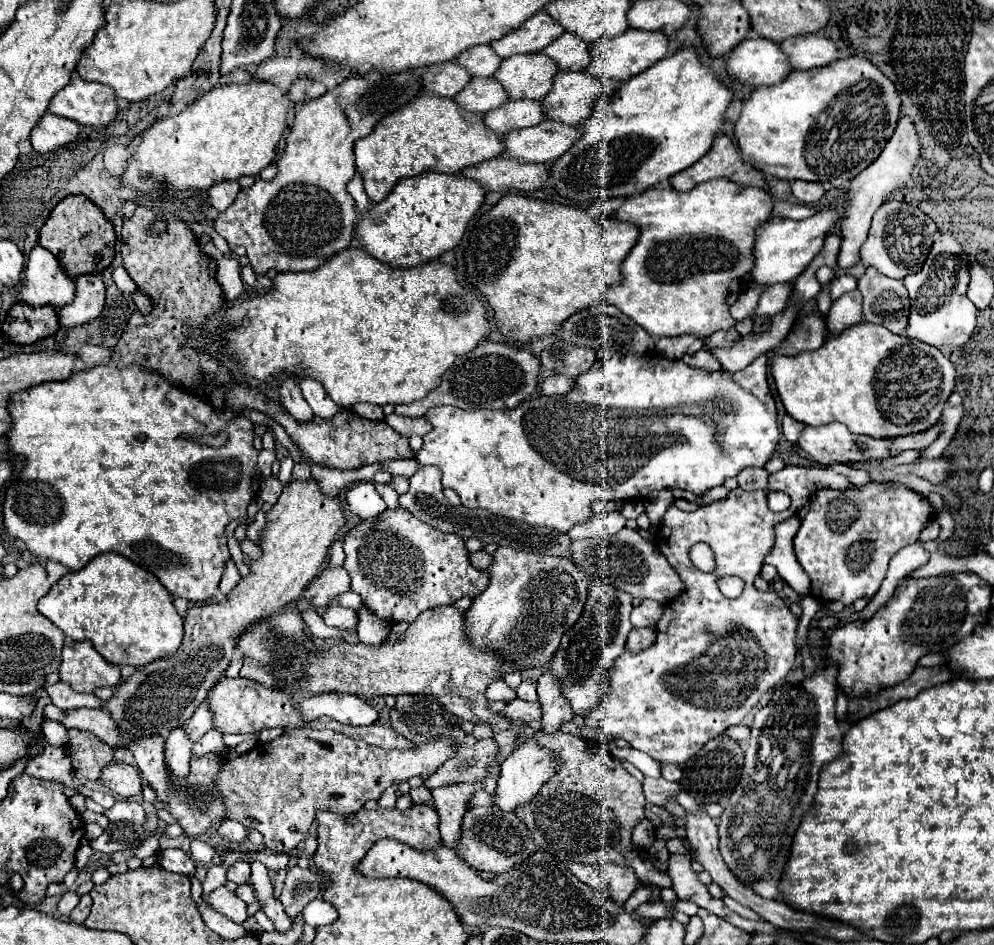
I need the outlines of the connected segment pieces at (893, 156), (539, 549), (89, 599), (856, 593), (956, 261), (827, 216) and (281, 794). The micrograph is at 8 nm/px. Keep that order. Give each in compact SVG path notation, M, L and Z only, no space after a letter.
M901 118L899 124L897 124L895 134L887 142L887 146L883 148L879 158L851 180L851 186L849 186L849 190L845 194L845 202L843 202L841 222L839 222L841 224L843 242L841 242L841 250L839 250L839 258L837 258L837 268L847 270L847 268L851 268L851 266L861 262L859 248L867 240L869 224L871 224L871 218L873 218L875 210L883 204L883 200L887 196L893 194L893 190L897 186L901 186L903 182L909 180L911 170L913 170L913 166L915 166L915 162L919 158L919 148L921 148L921 138L917 136L915 124L909 118Z
M423 466L419 468L411 478L409 478L409 490L399 496L399 506L409 510L415 518L423 520L425 524L441 530L441 532L451 532L461 538L479 538L481 542L497 544L497 546L509 546L521 552L535 552L535 554L551 554L551 556L567 556L569 548L569 536L555 532L551 528L541 528L541 526L529 526L525 522L517 520L507 520L503 516L495 516L487 510L471 510L465 506L451 506L447 504L443 496L443 486L441 486L441 472L435 466Z
M99 554L93 558L85 568L67 572L57 584L51 586L47 596L43 596L37 604L39 612L49 618L57 628L65 632L65 636L73 640L89 638L95 650L111 664L129 664L139 668L141 664L149 664L151 660L159 660L163 656L171 656L177 652L183 640L183 618L177 614L173 606L171 594L159 584L159 580L143 570L137 568L131 560L121 554Z
M867 484L867 486L851 486L847 492L835 492L831 488L819 490L811 504L809 512L801 522L801 528L795 536L795 554L803 570L811 578L811 596L823 602L839 600L845 606L851 606L855 600L867 596L873 598L879 590L887 564L893 554L897 554L903 546L909 546L919 540L921 530L933 520L935 510L925 496L909 490L903 484L885 486L885 484Z
M941 234L935 240L929 258L925 260L921 272L907 276L903 282L909 290L911 310L907 336L921 340L925 344L945 348L945 346L963 346L975 330L977 308L965 296L969 286L969 264L963 264L963 246L955 240L953 234Z
M823 210L807 220L789 220L789 218L769 218L759 226L755 234L755 268L747 280L755 286L773 286L781 282L793 282L823 248L827 230L835 224L839 210Z
M295 728L295 730L285 730L285 734L279 736L277 740L273 740L273 742L263 742L263 744L259 742L253 750L241 754L241 756L235 758L235 760L225 762L223 768L221 768L221 770L217 772L217 776L215 776L215 788L217 788L217 792L223 796L223 804L225 804L225 808L227 808L227 818L237 820L237 822L241 822L241 824L247 826L247 828L259 830L261 836L263 836L263 842L265 842L265 846L267 846L269 850L273 850L273 852L291 852L291 850L305 838L305 834L309 832L311 824L315 822L317 810L329 810L329 812L335 812L335 814L353 814L353 812L361 810L367 800L377 800L385 788L389 788L389 786L393 786L393 784L397 784L397 782L405 782L405 780L409 780L409 778L413 778L413 776L421 776L421 774L431 776L431 774L433 774L445 760L449 760L451 756L455 756L455 742L453 742L453 746L451 746L451 738L441 738L441 740L429 742L429 744L419 744L419 746L417 746L415 750L411 750L411 752L399 752L399 750L381 750L381 748L363 744L363 740L351 740L351 738L343 736L343 734L333 732L333 730L327 730L327 728L323 728L323 730L313 730L313 728L305 728L305 730L303 730L303 728Z

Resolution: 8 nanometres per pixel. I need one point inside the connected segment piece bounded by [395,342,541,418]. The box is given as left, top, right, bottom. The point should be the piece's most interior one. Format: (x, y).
(491, 376)

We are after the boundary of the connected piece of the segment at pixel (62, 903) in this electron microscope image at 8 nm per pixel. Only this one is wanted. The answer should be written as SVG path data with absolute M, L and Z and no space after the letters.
M69 890L69 892L65 892L63 898L59 900L59 912L61 912L61 914L69 914L77 904L79 904L77 892L75 892L75 890Z

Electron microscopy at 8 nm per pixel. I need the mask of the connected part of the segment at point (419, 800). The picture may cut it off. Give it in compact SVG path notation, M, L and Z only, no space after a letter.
M421 786L421 788L411 788L411 800L413 800L415 804L427 804L427 806L435 808L435 804L433 804L433 796L431 796L431 790L425 788L425 786Z

